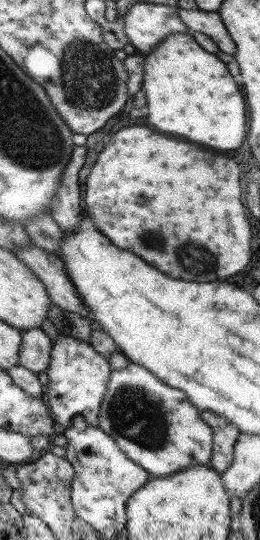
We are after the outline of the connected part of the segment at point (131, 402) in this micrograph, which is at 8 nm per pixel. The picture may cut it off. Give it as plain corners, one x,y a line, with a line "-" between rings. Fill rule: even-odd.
130,362
125,369
111,373
98,427
151,478
166,477
193,465
211,463
213,432
200,414
187,393
164,385
148,369

